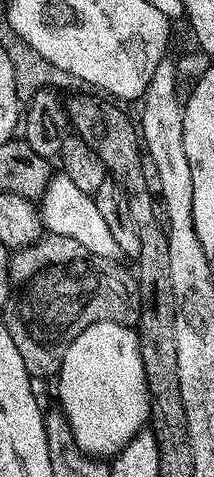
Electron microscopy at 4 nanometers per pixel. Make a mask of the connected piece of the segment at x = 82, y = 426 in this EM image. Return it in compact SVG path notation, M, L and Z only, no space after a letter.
M97 322L84 328L84 332L76 336L76 340L62 355L57 374L58 398L62 401L59 402L60 409L70 421L70 427L78 441L78 449L106 460L117 456L135 436L143 433L150 417L151 396L141 360L139 335L131 327L122 326L118 322Z

